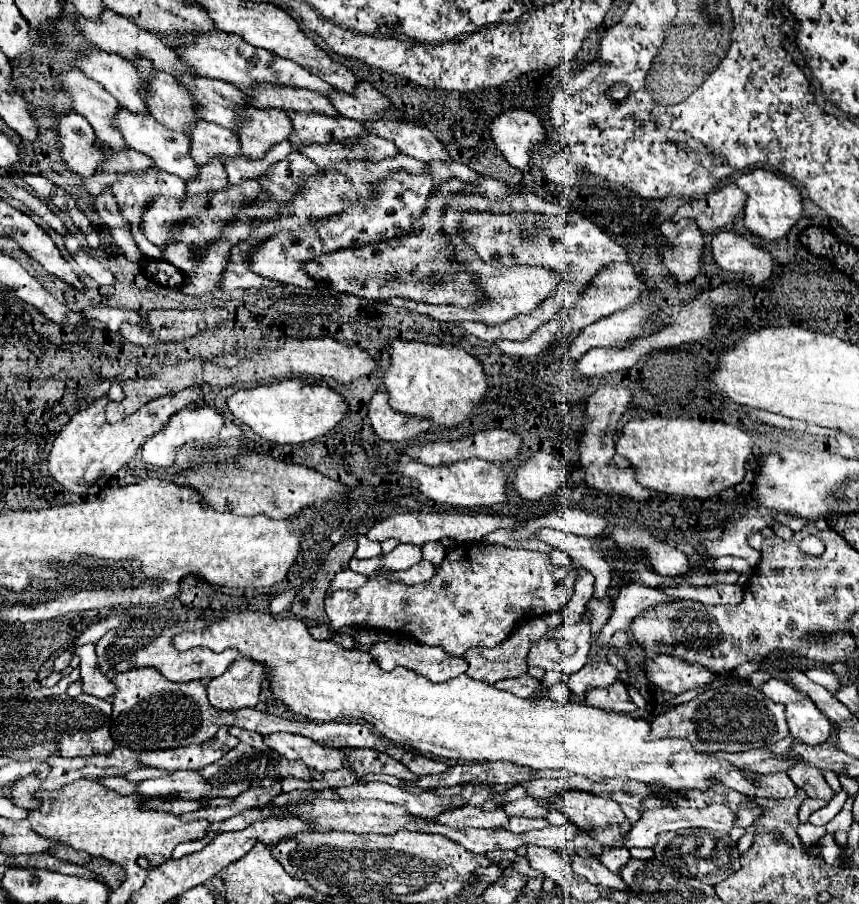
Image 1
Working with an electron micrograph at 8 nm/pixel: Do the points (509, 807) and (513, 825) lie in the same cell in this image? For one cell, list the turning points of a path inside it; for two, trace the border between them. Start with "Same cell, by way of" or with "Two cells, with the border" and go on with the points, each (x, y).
Two cells, with the border (509, 817), (546, 817)

